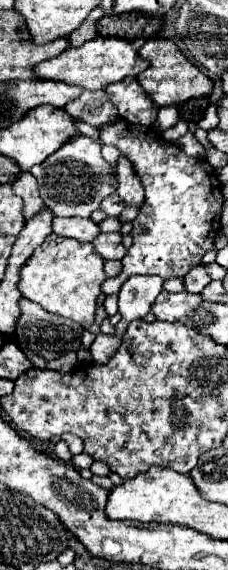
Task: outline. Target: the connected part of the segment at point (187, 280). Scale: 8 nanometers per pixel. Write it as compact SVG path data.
M197 266L193 268L185 278L183 278L183 286L185 286L185 292L193 292L193 294L199 294L203 292L203 288L211 282L207 270L203 266Z

